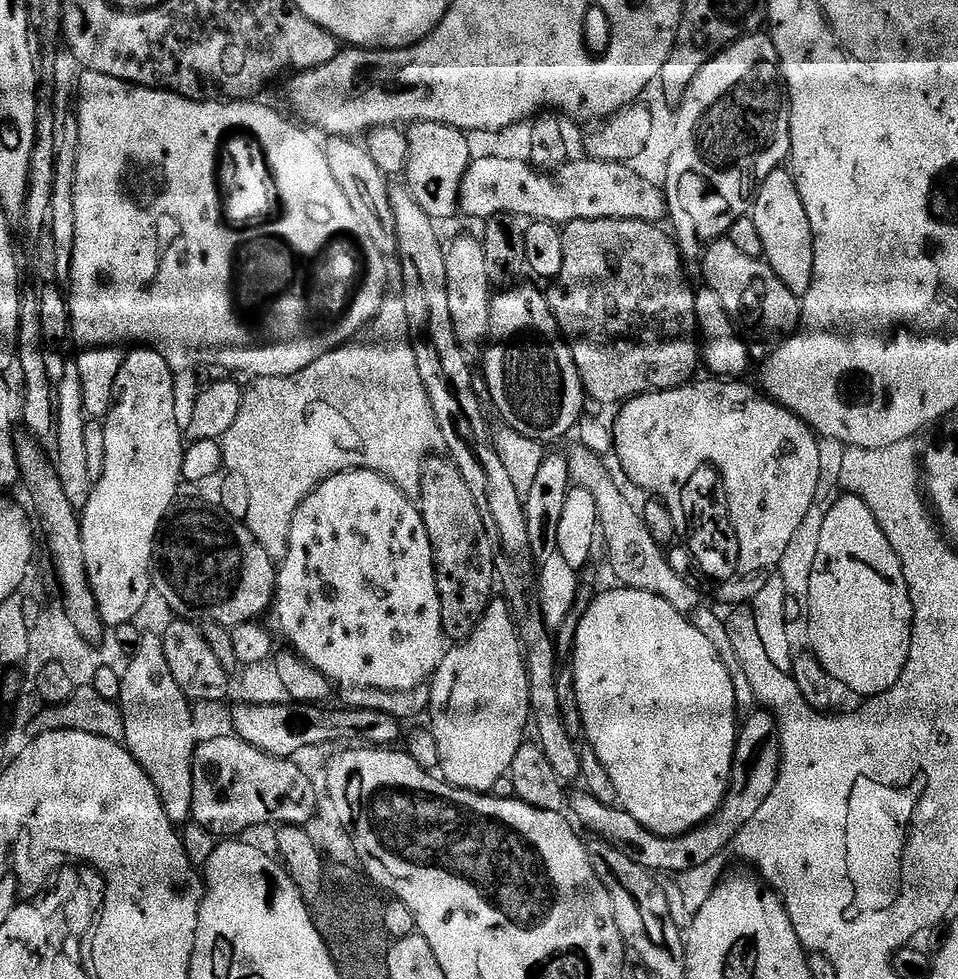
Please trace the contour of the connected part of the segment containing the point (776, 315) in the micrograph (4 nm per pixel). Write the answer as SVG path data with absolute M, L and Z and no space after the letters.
M721 238L707 245L702 257L704 281L718 294L724 313L737 329L753 332L758 339L783 341L793 335L802 324L802 300L792 293L774 274L763 259L755 260L742 249L736 248L732 238Z

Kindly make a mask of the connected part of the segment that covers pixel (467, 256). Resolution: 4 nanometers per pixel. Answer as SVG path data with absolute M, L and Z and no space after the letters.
M462 236L445 247L446 292L449 299L451 322L454 325L456 341L463 349L469 350L487 339L491 316L491 297L488 288L491 281L486 274L483 243L476 237Z

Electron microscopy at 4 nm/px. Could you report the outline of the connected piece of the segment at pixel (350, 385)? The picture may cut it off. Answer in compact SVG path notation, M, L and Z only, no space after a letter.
M399 295L390 296L381 299L380 310L370 325L373 340L357 339L343 344L318 358L318 362L310 362L306 370L289 376L261 376L243 389L238 418L234 418L219 445L224 468L236 477L248 496L248 508L243 515L248 520L247 535L261 548L272 550L275 544L283 545L292 518L305 498L323 480L339 473L368 469L386 477L405 494L419 491L421 467L433 453L439 432L418 374L406 306Z

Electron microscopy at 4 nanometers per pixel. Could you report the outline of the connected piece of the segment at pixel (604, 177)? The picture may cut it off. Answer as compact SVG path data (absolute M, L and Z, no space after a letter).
M477 155L469 164L460 182L461 213L477 216L480 222L493 218L513 218L525 216L525 221L563 226L575 220L637 220L647 224L659 225L665 219L668 202L663 187L651 184L644 176L639 176L627 163L598 161L589 158L573 159L560 168L547 174L536 171L527 159L507 160L504 156Z

